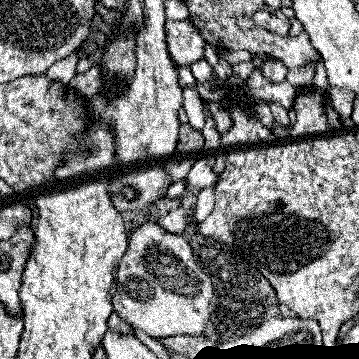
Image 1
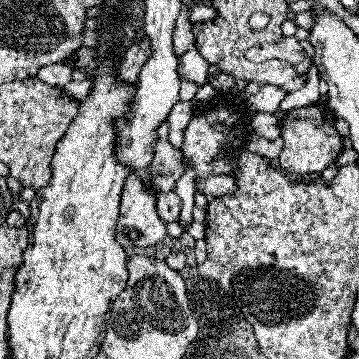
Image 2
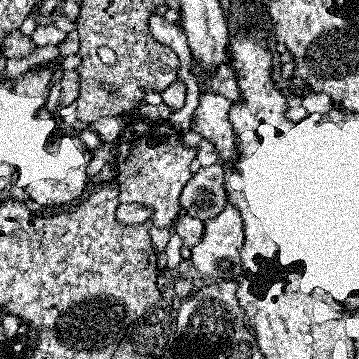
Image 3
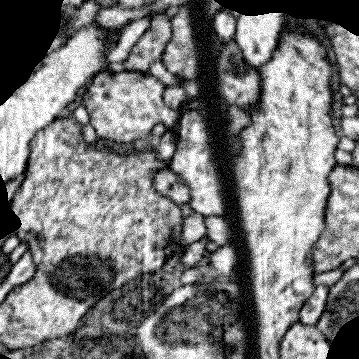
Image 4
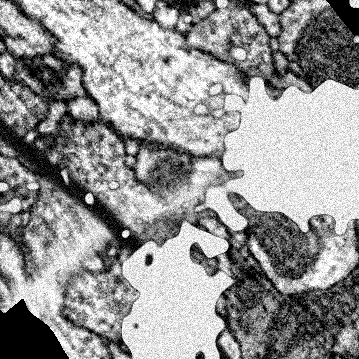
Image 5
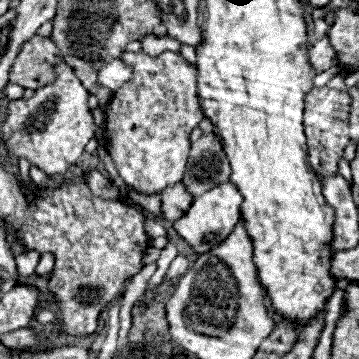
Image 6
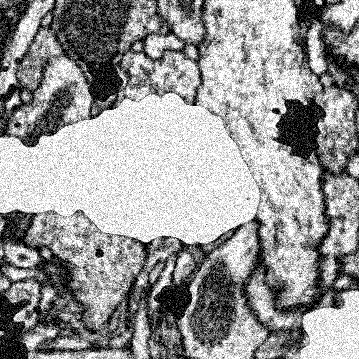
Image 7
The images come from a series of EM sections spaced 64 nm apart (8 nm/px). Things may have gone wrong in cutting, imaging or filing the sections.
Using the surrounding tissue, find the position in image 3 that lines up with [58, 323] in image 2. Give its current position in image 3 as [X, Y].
[305, 358]

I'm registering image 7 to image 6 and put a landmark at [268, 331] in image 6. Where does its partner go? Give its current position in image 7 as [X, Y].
[262, 334]

